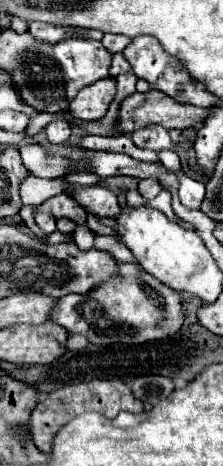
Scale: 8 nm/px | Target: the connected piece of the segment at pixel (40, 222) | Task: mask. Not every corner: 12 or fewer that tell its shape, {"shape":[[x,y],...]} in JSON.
{"shape":[[37,214],[35,222],[47,234],[55,232],[53,214]]}

